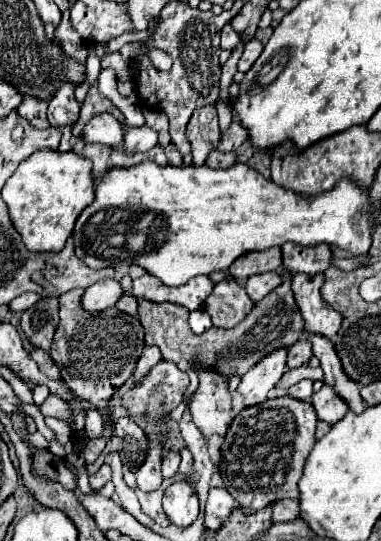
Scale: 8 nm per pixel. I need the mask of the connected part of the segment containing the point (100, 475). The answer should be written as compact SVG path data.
M101 465L101 469L95 473L95 475L91 475L89 477L89 485L91 485L91 489L95 491L95 489L101 489L107 481L111 481L111 465Z

